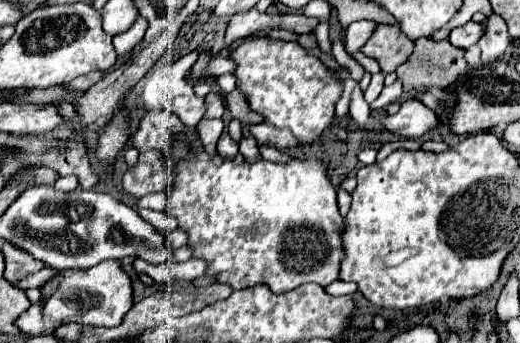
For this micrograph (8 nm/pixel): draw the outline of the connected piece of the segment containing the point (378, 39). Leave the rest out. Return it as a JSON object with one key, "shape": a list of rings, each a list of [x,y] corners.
{"shape":[[[376,24],[374,34],[364,44],[362,52],[376,58],[384,72],[394,72],[414,52],[414,42],[406,40],[406,36],[398,32],[398,26]]]}

